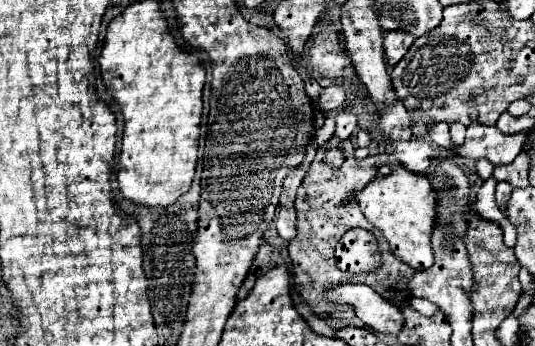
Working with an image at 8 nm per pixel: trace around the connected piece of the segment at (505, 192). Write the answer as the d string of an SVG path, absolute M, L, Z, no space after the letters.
M497 183L495 201L497 201L497 205L501 207L501 211L505 211L505 203L509 201L509 197L511 197L511 191L513 191L513 187L511 187L509 183Z

